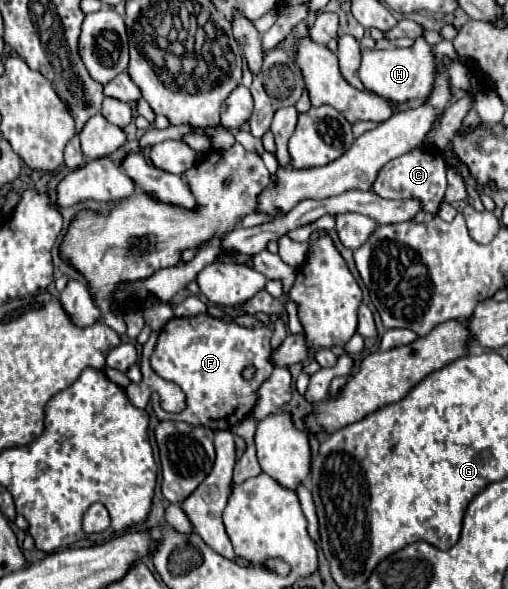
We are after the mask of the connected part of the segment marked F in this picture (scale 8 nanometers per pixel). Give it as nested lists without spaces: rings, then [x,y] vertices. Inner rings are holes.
[[[198,314],[188,318],[172,318],[160,332],[156,348],[150,356],[152,370],[174,384],[178,384],[186,394],[188,408],[180,414],[168,414],[160,408],[160,396],[152,394],[152,408],[158,420],[180,420],[188,424],[202,424],[212,430],[232,428],[244,416],[252,412],[256,402],[256,390],[272,374],[268,362],[270,354],[270,328],[254,326],[246,328],[236,322],[226,322],[210,314]],[[252,366],[254,376],[244,378],[242,372]]]

